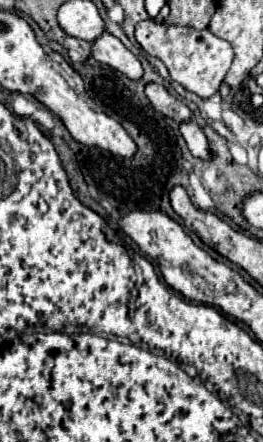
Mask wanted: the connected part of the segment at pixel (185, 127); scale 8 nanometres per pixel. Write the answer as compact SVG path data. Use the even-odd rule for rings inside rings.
M190 120L190 122L182 122L182 124L180 124L180 134L182 134L182 138L186 140L188 150L190 150L194 156L204 158L204 160L210 158L208 140L206 140L202 128L200 128L194 120Z

